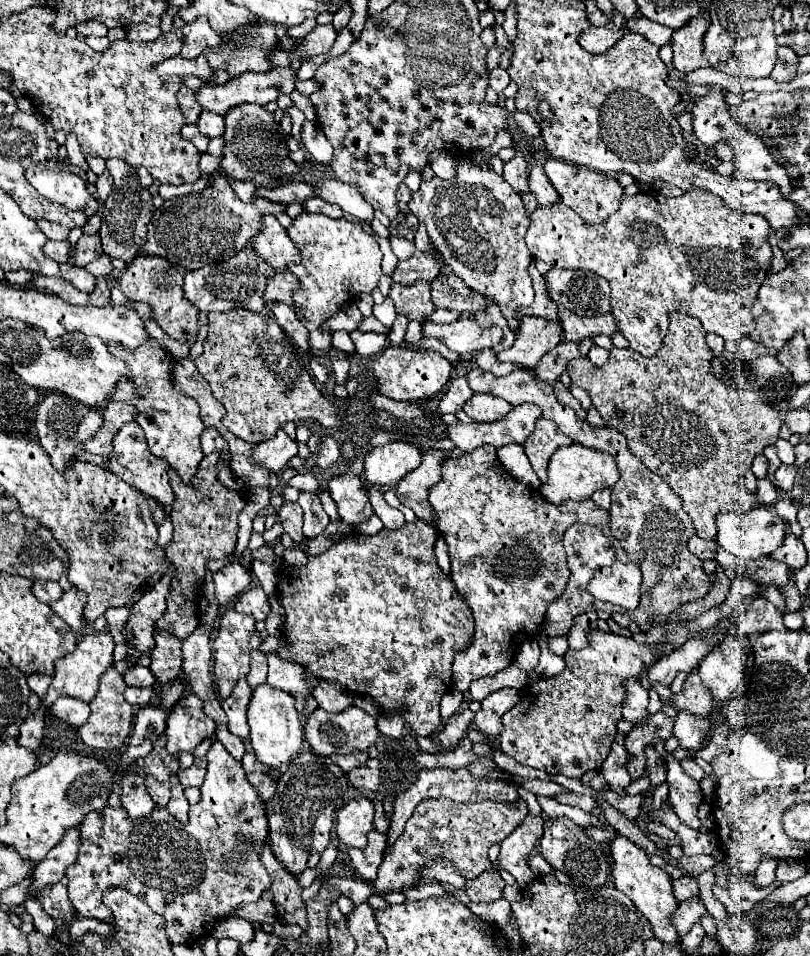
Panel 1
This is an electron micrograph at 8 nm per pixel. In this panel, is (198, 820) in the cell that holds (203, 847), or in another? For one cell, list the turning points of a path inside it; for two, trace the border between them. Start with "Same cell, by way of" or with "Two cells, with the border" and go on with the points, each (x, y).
Same cell, by way of (201, 833)

